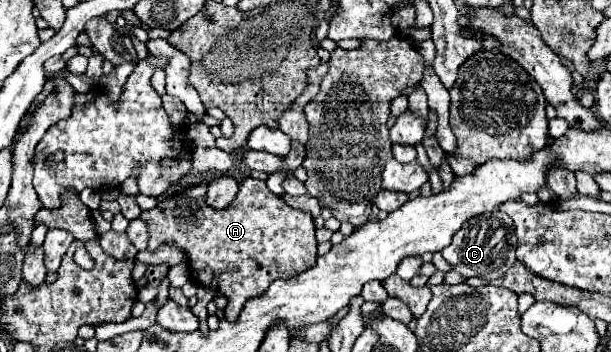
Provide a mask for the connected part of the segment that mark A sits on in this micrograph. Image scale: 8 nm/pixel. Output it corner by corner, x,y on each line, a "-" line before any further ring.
244,179
232,205
216,211
206,205
206,185
196,185
166,197
158,207
142,211
140,219
148,223
148,249
172,243
182,247
190,265
192,281
220,291
228,297
224,317
234,321
252,293
264,293
278,277
288,279
310,269
316,261
314,219
310,213
288,207
278,195
266,189
260,179

